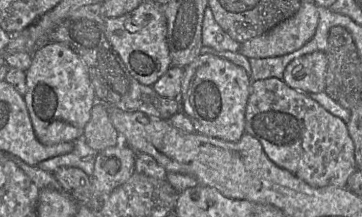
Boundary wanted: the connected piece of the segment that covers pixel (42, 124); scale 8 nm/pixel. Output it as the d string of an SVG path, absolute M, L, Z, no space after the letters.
M51 42L32 54L32 63L26 73L27 92L24 99L37 140L44 145L73 142L83 137L91 110L97 99L91 84L87 67L81 58L67 45Z

